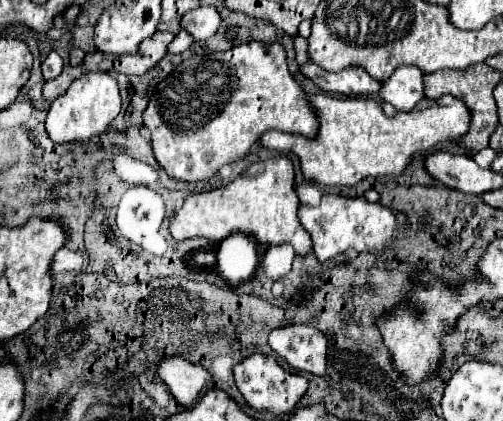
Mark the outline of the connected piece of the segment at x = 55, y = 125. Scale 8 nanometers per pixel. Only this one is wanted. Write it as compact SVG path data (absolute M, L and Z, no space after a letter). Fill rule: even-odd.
M88 72L70 84L64 96L58 96L48 110L46 130L52 142L88 142L94 134L102 134L110 128L110 122L120 112L120 92L112 74Z

